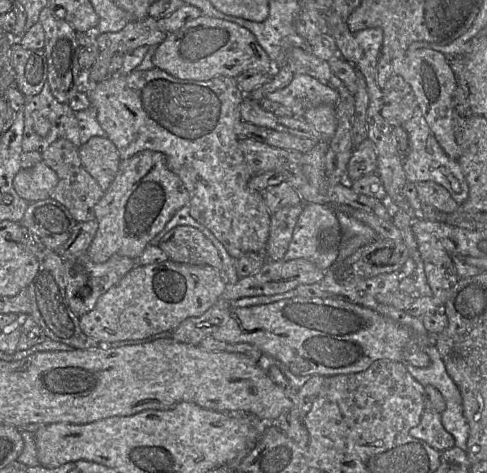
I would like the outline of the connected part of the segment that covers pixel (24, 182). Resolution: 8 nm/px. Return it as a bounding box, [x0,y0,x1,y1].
[13,160,57,203]

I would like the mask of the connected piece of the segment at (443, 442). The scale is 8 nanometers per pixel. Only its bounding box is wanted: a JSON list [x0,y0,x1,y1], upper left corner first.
[410,408,455,452]

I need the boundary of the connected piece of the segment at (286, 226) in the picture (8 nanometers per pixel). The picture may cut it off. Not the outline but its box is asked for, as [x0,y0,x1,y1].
[265,203,303,261]

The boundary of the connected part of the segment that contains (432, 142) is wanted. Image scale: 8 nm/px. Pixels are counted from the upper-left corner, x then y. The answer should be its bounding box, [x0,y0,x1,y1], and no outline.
[402,106,469,201]

